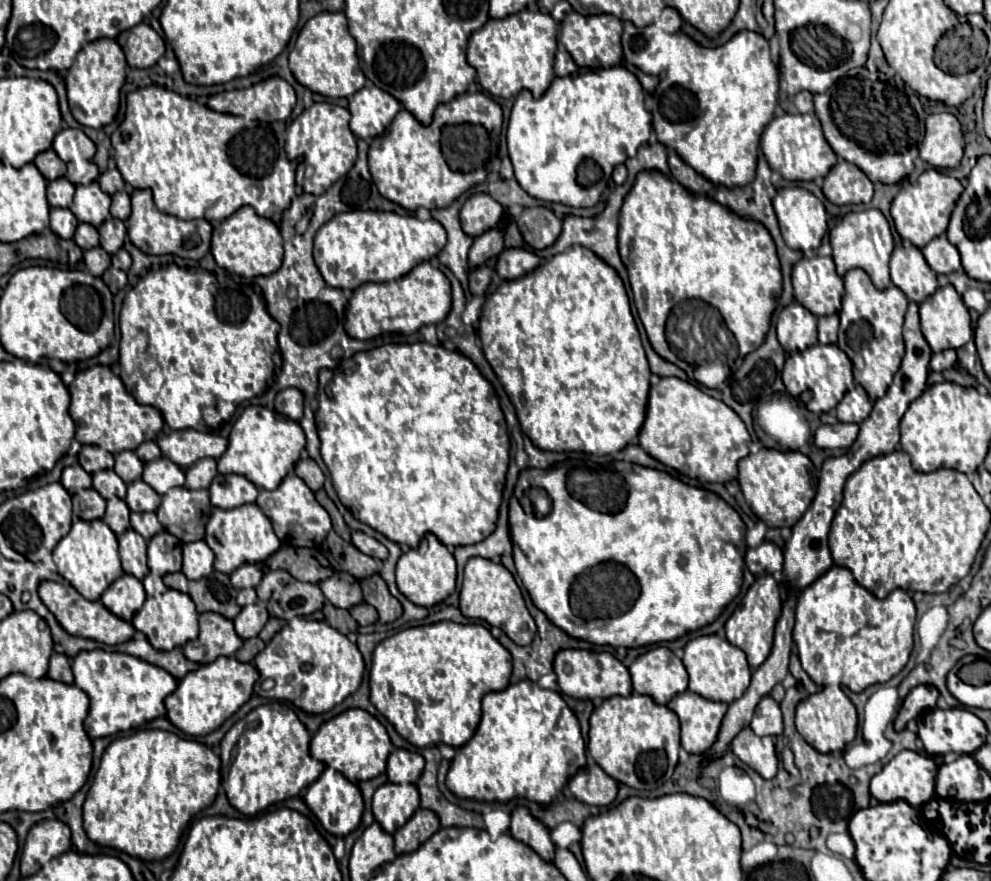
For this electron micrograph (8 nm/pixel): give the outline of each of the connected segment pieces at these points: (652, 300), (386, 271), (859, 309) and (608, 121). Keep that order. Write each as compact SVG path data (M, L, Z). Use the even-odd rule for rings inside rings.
M650 169L636 175L630 193L624 197L624 205L620 211L618 247L630 275L630 287L642 325L654 351L666 361L678 361L678 357L676 353L672 353L672 349L668 349L664 323L670 309L684 299L702 299L722 313L728 329L738 341L740 357L748 355L764 343L770 327L770 317L782 293L782 273L776 245L768 229L764 229L764 225L760 225L758 221L748 221L732 213L718 201L712 201L710 197L688 193L688 189L684 189L684 185L680 185L676 179Z
M346 211L334 215L328 223L324 223L316 237L314 237L314 261L318 271L322 273L324 281L330 287L338 289L356 289L362 283L368 281L392 281L402 275L406 275L412 267L416 267L422 261L428 261L432 255L440 253L440 249L446 245L446 229L436 221L420 221L414 215L398 215L388 211Z
M850 269L844 275L846 295L840 309L840 331L838 347L850 357L854 367L854 379L866 389L872 401L878 401L886 395L900 361L904 357L904 339L902 323L908 307L908 299L894 285L886 289L876 289L864 269Z
M614 65L608 69L580 69L568 77L556 77L550 89L538 99L528 89L520 91L508 119L506 141L514 177L528 195L570 207L592 207L606 191L614 167L628 157L636 157L638 147L648 141L650 131L652 115L646 111L644 89L638 77L622 65Z

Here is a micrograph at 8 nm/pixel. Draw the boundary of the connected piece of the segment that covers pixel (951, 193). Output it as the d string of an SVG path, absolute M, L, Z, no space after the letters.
M928 169L918 177L916 183L904 185L898 191L898 195L894 197L892 209L890 209L894 227L900 233L900 237L908 239L912 245L922 249L930 239L942 235L948 227L954 203L960 197L962 191L964 191L964 187L960 185L958 179L954 179L950 175L944 175L936 169Z

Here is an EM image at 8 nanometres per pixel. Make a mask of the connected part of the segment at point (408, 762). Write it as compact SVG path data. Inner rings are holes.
M394 749L388 757L386 775L392 783L416 783L424 769L424 757L408 749Z

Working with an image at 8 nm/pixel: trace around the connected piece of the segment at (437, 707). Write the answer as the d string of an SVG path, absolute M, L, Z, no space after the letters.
M438 621L422 627L408 627L376 645L370 669L370 701L412 745L432 747L438 743L448 743L452 747L462 747L474 735L480 723L482 697L490 691L504 689L510 683L510 675L510 653L492 637L484 625Z

